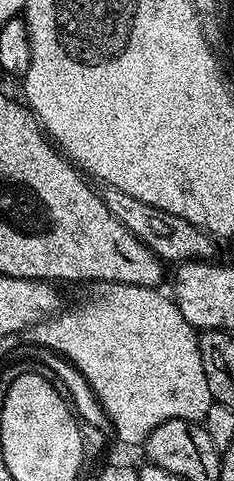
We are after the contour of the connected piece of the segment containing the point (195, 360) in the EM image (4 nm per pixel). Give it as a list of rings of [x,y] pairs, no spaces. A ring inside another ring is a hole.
[[[115,281],[95,283],[90,289],[87,301],[81,302],[76,309],[64,308],[58,315],[32,325],[30,340],[52,349],[75,365],[96,393],[108,416],[110,428],[127,445],[142,446],[158,425],[173,419],[202,422],[213,402],[201,363],[199,333],[187,322],[185,315],[181,315],[174,300],[168,294],[166,297],[159,293],[163,291],[158,288],[119,285]]]

